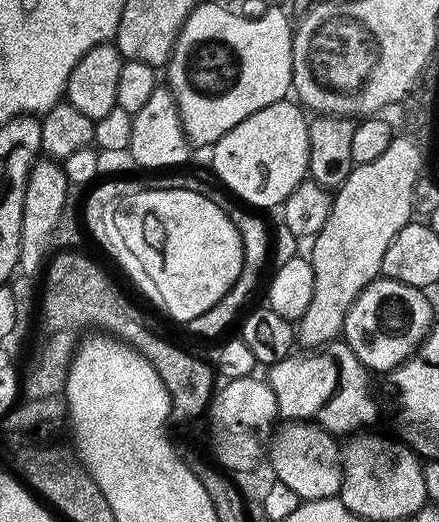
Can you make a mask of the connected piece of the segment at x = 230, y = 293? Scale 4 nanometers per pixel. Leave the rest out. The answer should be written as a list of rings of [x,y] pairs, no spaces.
[[[164,173],[161,179],[158,179],[158,185],[162,189],[190,189],[194,193],[202,193],[202,197],[206,197],[210,201],[214,201],[214,205],[218,205],[218,209],[222,209],[230,217],[230,221],[234,225],[234,229],[238,229],[240,234],[240,244],[242,245],[242,273],[238,273],[238,281],[234,281],[234,285],[230,285],[230,289],[211,307],[206,313],[202,313],[202,317],[194,317],[186,324],[186,331],[192,335],[201,335],[204,339],[212,339],[215,335],[223,336],[228,326],[232,322],[237,322],[238,316],[241,314],[240,306],[248,299],[248,294],[256,287],[256,282],[260,279],[260,274],[264,271],[264,262],[270,259],[270,227],[263,219],[259,219],[255,210],[249,209],[247,206],[241,205],[227,190],[221,189],[215,182],[207,183],[204,179],[199,179],[196,175],[176,175],[180,173]]]

